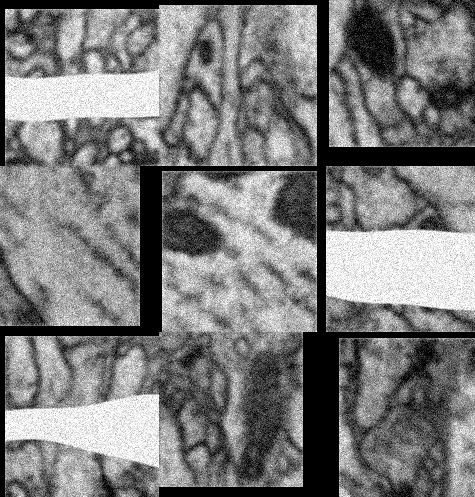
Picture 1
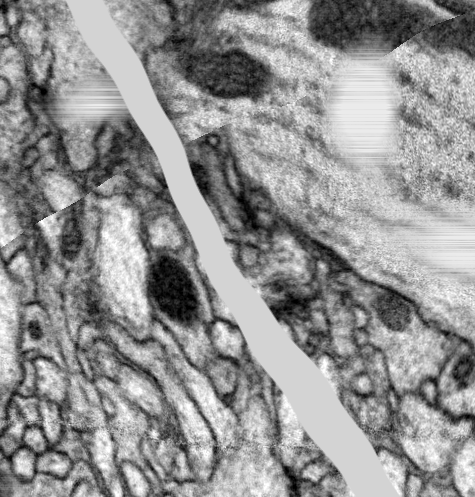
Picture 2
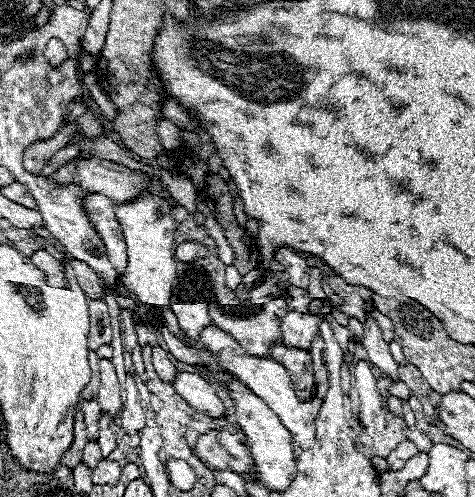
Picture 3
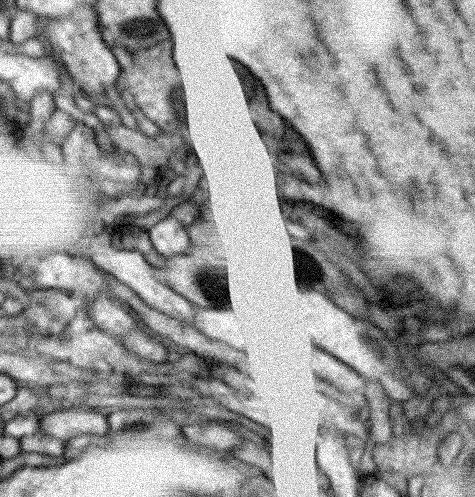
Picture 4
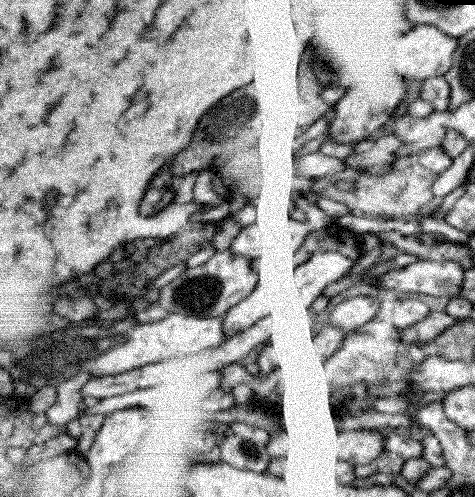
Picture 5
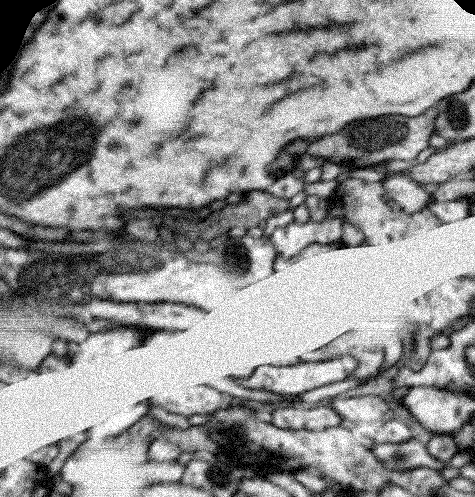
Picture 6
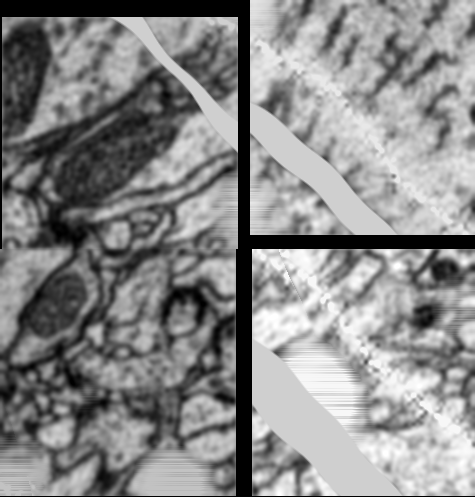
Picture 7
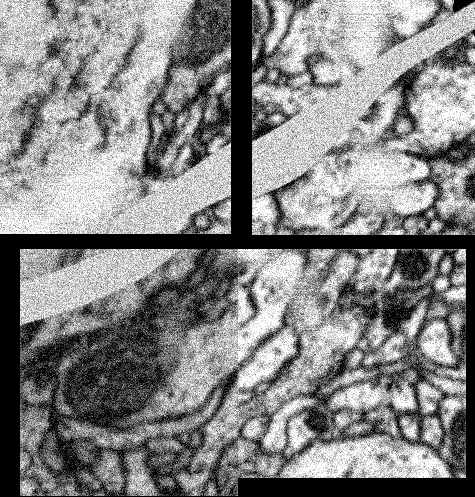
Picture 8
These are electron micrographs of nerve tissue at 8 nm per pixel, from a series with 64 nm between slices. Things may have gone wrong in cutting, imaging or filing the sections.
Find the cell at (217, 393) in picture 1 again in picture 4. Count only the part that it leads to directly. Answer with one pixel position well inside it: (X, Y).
(355, 449)

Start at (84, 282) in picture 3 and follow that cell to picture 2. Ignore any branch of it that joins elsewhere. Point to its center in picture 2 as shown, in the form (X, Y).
(58, 273)

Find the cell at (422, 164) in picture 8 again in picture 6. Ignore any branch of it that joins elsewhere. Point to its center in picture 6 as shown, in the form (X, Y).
(443, 368)

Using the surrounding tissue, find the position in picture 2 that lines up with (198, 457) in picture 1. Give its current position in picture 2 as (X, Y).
(20, 263)

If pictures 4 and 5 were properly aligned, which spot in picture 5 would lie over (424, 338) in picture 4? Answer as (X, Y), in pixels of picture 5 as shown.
(70, 315)

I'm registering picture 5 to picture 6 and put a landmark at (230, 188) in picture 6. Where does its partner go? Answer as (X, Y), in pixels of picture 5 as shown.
(116, 245)

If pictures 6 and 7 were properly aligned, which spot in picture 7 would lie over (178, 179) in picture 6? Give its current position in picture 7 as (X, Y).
(162, 22)

